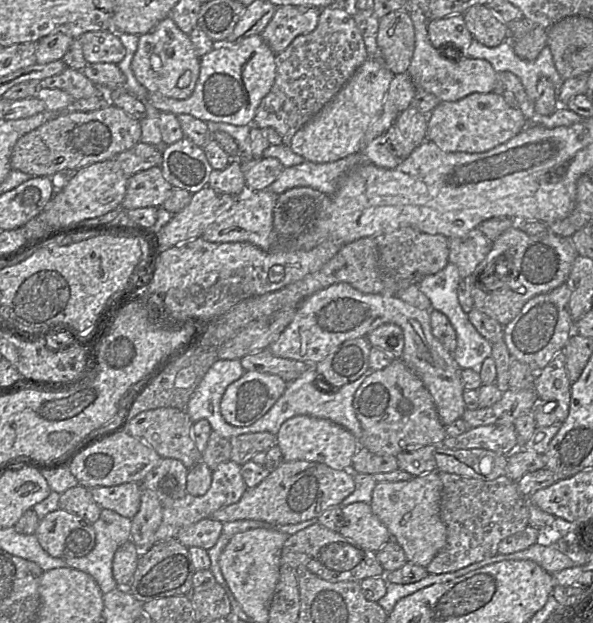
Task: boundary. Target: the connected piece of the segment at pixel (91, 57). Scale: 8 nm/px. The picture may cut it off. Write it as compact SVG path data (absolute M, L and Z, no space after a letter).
M89 31L78 37L87 63L118 64L125 56L119 34L113 31Z

